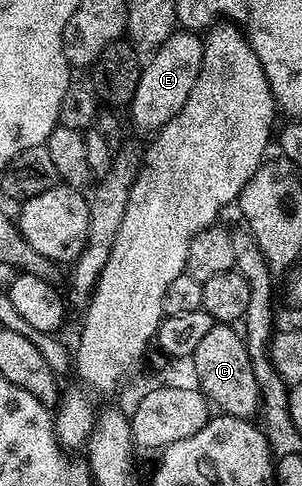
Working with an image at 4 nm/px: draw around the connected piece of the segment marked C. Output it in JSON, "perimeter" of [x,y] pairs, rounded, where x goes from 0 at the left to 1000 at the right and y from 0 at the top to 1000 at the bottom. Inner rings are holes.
{"perimeter":[[[715,665],[662,698],[629,747],[642,751],[652,794],[732,852],[825,864],[844,856],[844,848],[858,848],[868,833],[864,817],[811,695],[788,677],[775,677],[785,675],[765,667]]]}

